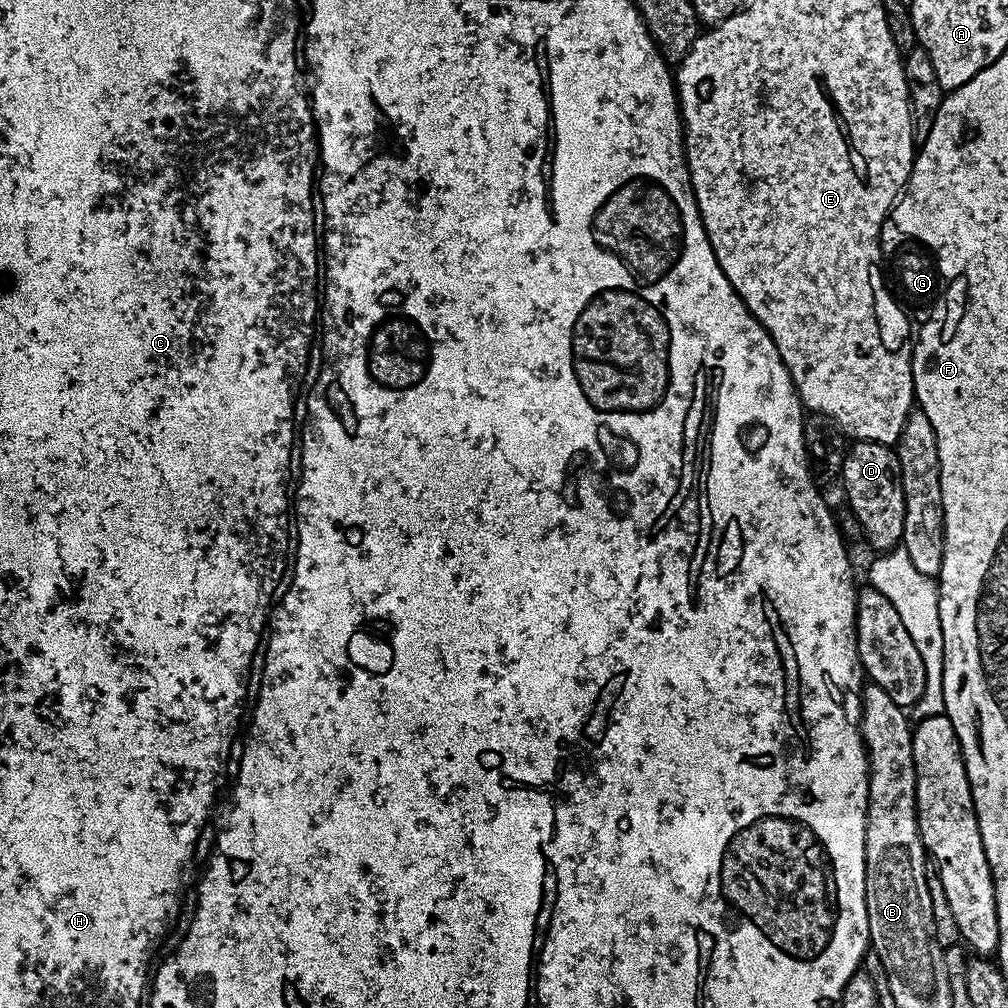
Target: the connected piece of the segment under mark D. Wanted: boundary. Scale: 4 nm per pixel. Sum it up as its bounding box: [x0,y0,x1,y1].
[842,440,904,553]

